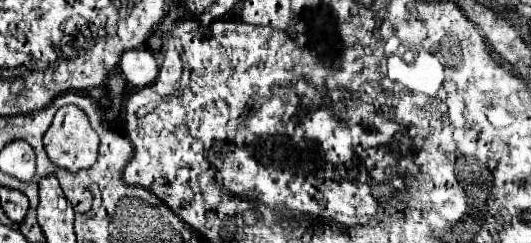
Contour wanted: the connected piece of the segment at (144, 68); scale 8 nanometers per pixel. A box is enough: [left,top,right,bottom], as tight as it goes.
[120,49,158,87]

